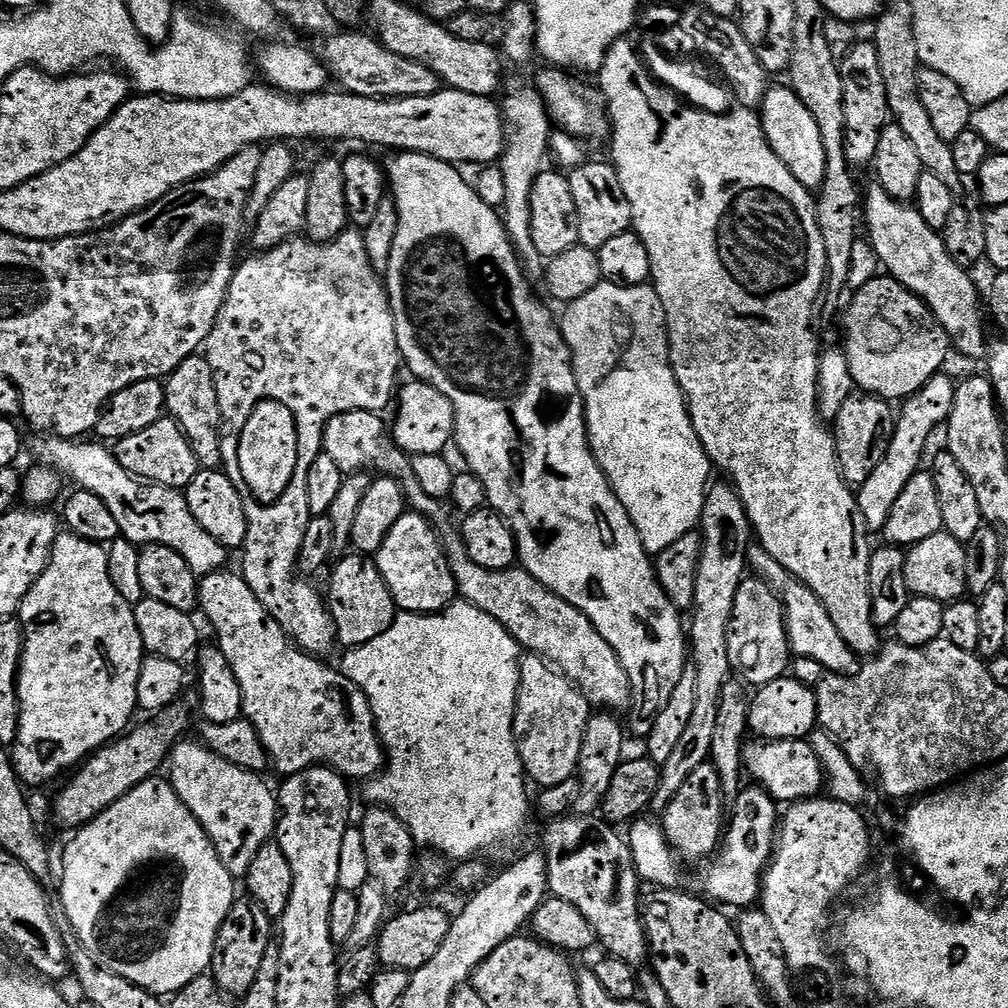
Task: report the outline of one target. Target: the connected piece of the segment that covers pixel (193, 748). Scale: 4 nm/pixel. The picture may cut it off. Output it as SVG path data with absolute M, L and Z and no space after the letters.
M181 739L172 749L166 776L178 798L198 818L212 839L214 850L233 878L247 877L254 854L273 839L278 819L278 800L263 775L247 772L214 754L203 742Z

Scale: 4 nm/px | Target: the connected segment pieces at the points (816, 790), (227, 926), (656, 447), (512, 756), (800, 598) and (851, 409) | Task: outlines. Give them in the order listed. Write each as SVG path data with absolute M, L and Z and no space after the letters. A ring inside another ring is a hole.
M807 739L769 740L745 743L744 772L752 775L757 785L777 802L810 800L821 795L826 784L824 768L818 762L811 743ZM821 788L821 792L820 792Z
M237 898L232 904L230 914L222 922L214 942L211 975L221 992L232 998L242 998L254 986L258 966L266 958L266 950L274 944L274 920L262 910L258 901L251 898Z
M602 282L590 290L590 294L582 294L582 298L571 301L567 305L562 319L562 331L564 341L572 352L572 369L576 371L576 381L580 387L580 396L584 400L584 421L588 424L588 444L592 448L592 457L598 462L598 466L604 471L604 477L608 485L614 490L618 502L630 514L630 522L638 530L640 537L644 539L644 549L650 554L658 554L666 550L666 546L678 542L682 534L693 531L700 523L704 495L710 487L708 475L714 472L714 465L704 453L702 442L692 425L692 419L688 413L688 403L684 401L682 390L676 381L676 375L672 369L672 363L668 361L668 326L664 322L664 307L658 298L655 287L643 284L609 284Z
M453 602L443 612L431 614L400 612L390 630L386 630L386 634L378 634L374 642L366 642L357 648L347 649L343 655L344 661L339 661L338 667L346 678L350 678L350 682L359 686L362 694L366 694L372 707L372 717L376 720L376 732L380 735L386 757L380 775L373 776L363 785L364 796L369 800L367 803L378 808L389 808L412 832L413 841L421 849L442 852L452 862L463 862L479 857L484 854L480 852L510 839L523 826L524 815L528 812L528 792L524 789L526 773L514 738L514 714L522 659L522 649L518 641L494 617L478 610L478 606L467 602Z
M756 546L749 551L748 562L751 571L756 571L753 573L765 580L784 603L784 621L791 655L814 658L814 662L823 666L825 673L833 676L853 676L860 669L861 657L850 646L846 646L846 638L838 634L838 629L834 627L830 614L826 614L826 606L822 606L818 594L807 588L803 580L795 580L785 568L778 566L778 562L774 562L774 558L770 558L770 554L766 554L762 547Z
M853 394L846 402L842 402L842 410L838 410L834 421L836 438L836 457L840 463L840 473L844 481L853 489L859 490L866 478L874 474L878 462L886 458L886 450L890 450L890 442L894 438L897 413L892 412L893 405L879 396L871 394Z

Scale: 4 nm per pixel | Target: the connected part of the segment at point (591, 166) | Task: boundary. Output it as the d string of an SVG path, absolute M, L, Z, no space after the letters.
M589 159L587 162L580 164L577 168L571 169L565 175L563 171L545 170L541 172L540 176L534 182L534 188L530 190L530 234L534 234L534 246L538 246L538 254L542 258L551 258L562 254L566 250L577 247L581 244L586 248L599 249L602 246L606 246L606 242L610 242L610 238L615 238L616 235L629 231L632 228L632 211L630 210L630 202L626 202L626 194L622 190L622 182L618 182L618 174L616 173L616 165L611 162L605 162L603 164L600 160Z

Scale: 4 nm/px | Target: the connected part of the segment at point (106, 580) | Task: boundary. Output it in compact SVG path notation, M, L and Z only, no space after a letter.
M67 530L61 531L57 535L56 541L52 544L52 553L48 559L48 565L46 570L42 570L42 574L34 582L34 586L26 594L26 598L20 604L20 610L18 613L18 619L21 628L24 629L24 649L20 655L20 673L16 675L16 693L20 699L20 717L18 718L18 734L16 735L16 743L11 745L10 755L12 757L12 768L16 772L16 776L19 778L21 785L29 786L28 784L44 784L47 780L52 780L55 776L63 777L69 770L75 769L77 765L88 759L89 756L95 753L96 749L104 747L106 744L111 744L117 738L124 735L129 731L130 725L133 723L132 715L137 715L138 705L136 699L138 698L138 674L142 670L144 665L144 657L146 655L144 650L144 643L142 642L142 634L138 634L138 622L136 621L136 613L133 605L126 602L126 598L122 598L122 594L118 594L118 590L114 590L114 586L110 582L110 570L108 569L108 550L105 545L95 544L90 542L86 538L81 536L75 536L74 533Z

